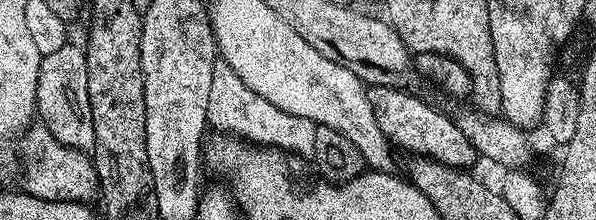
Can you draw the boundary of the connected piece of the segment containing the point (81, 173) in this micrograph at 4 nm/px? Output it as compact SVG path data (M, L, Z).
M47 126L28 129L18 152L18 168L22 176L24 172L23 191L34 198L75 204L88 204L97 199L96 168L92 165L91 155L71 144L58 142Z

